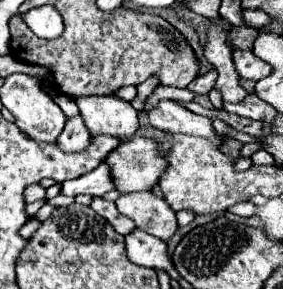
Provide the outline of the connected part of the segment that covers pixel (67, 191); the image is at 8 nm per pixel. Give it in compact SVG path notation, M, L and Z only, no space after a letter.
M101 163L99 167L95 167L93 171L71 179L71 181L63 181L61 183L61 195L91 195L91 197L99 197L107 191L113 189L113 179L109 175L109 169L105 167L105 163Z

